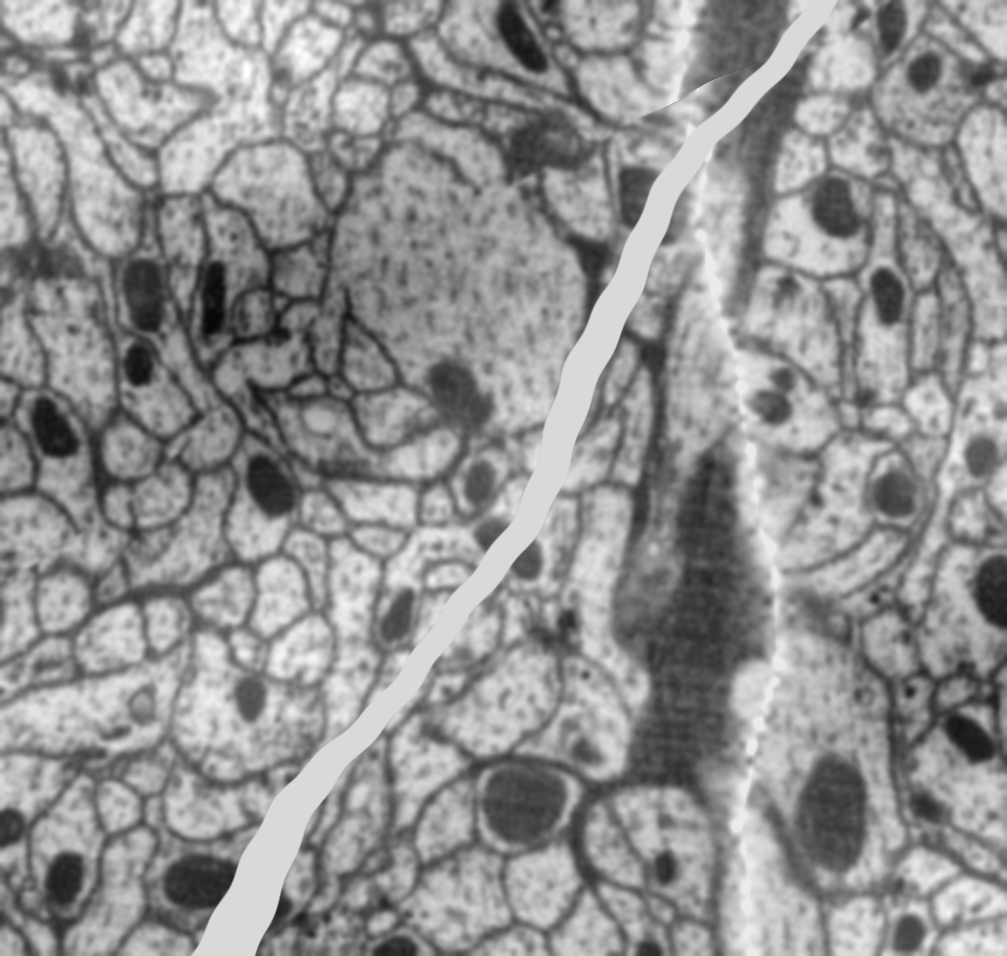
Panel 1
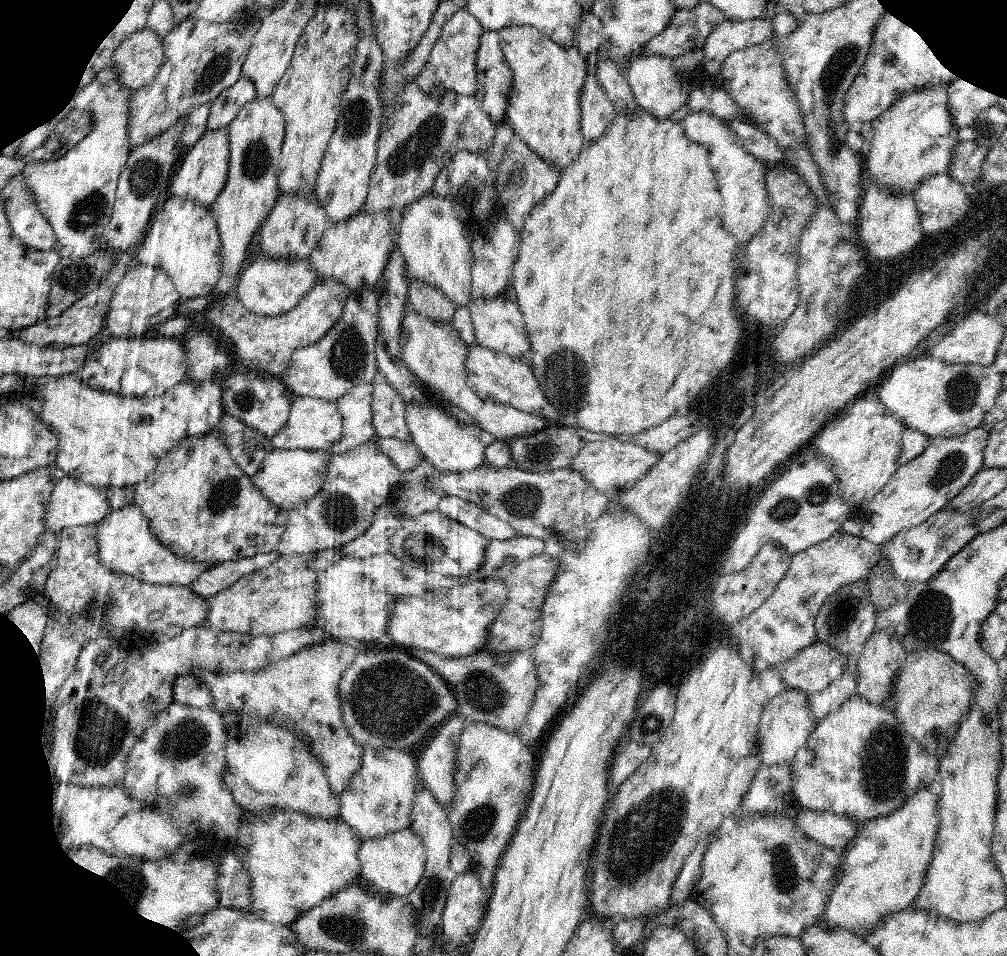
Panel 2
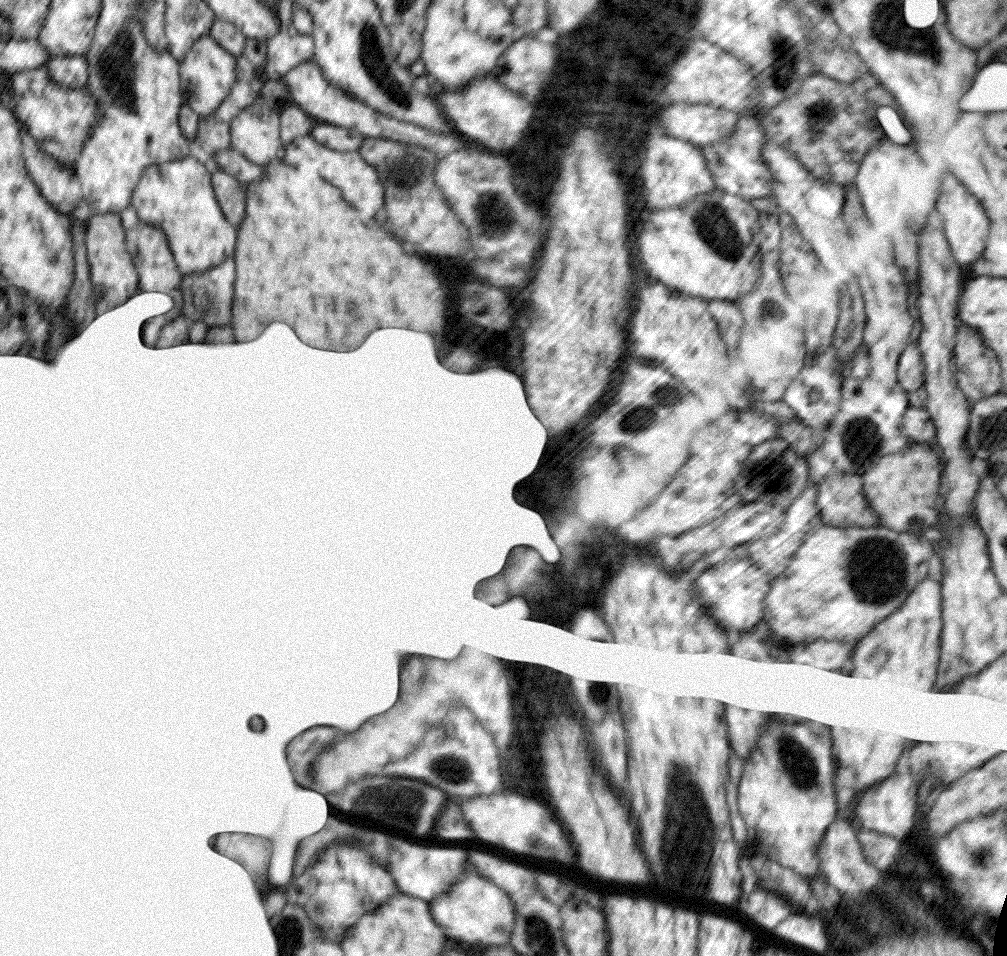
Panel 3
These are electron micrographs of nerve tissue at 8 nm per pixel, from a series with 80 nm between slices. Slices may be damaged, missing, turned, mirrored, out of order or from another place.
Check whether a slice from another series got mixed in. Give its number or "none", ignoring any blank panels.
none

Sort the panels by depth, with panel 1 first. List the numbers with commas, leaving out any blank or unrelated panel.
1, 3, 2

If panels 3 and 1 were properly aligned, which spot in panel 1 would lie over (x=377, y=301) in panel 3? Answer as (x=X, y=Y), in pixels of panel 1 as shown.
(x=528, y=284)

